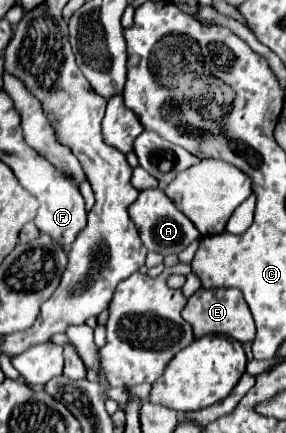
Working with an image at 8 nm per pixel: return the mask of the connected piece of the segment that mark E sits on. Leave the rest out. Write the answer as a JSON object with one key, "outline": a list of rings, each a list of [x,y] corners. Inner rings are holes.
{"outline":[[[200,287],[188,299],[188,303],[182,311],[182,317],[192,325],[196,337],[204,337],[210,333],[226,333],[228,337],[238,339],[240,343],[248,343],[248,341],[254,341],[254,335],[256,335],[252,313],[250,313],[246,301],[242,301],[242,293],[238,289],[226,289],[226,287],[204,289],[204,287]]]}

